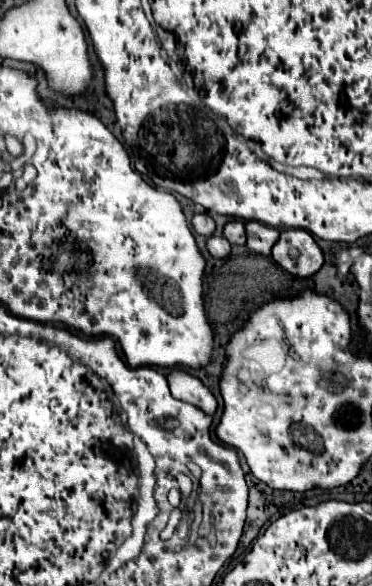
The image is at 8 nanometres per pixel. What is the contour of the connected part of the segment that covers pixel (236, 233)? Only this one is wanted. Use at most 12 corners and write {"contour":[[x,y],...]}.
{"contour":[[231,220],[223,228],[231,244],[247,240],[243,222]]}

